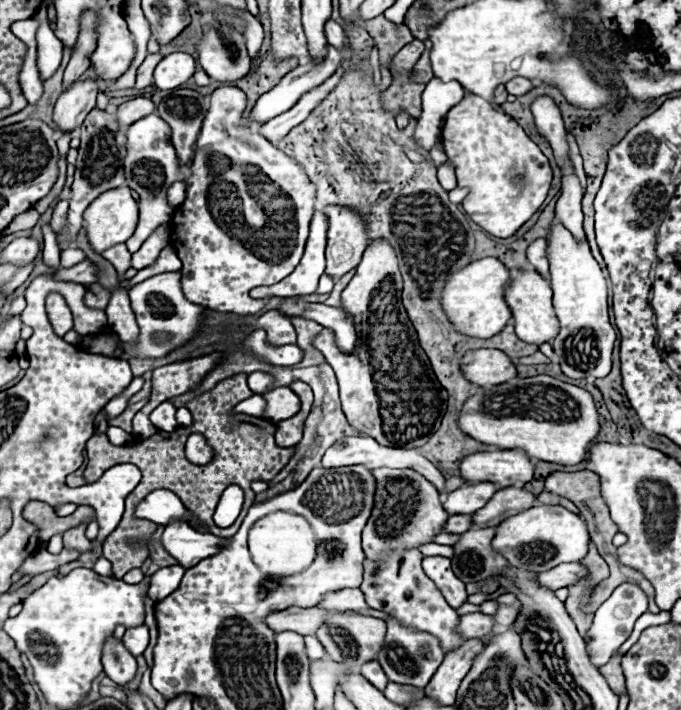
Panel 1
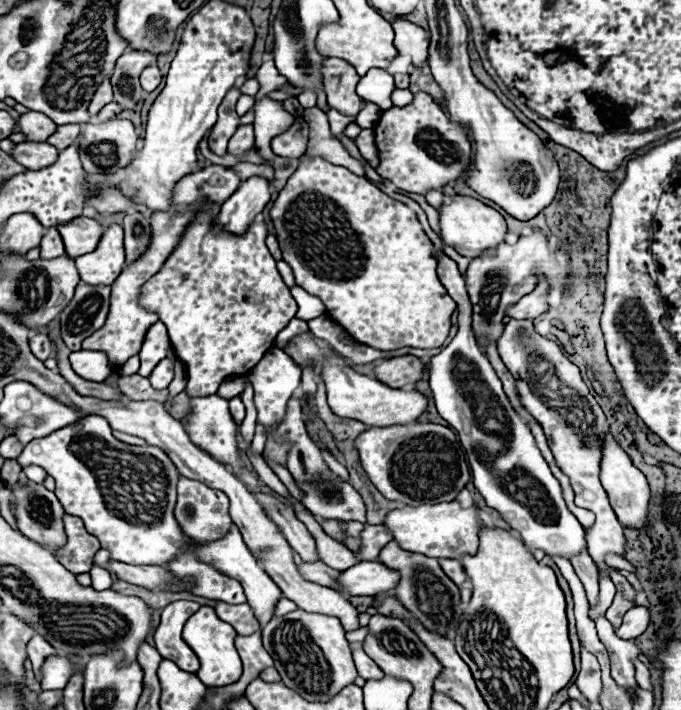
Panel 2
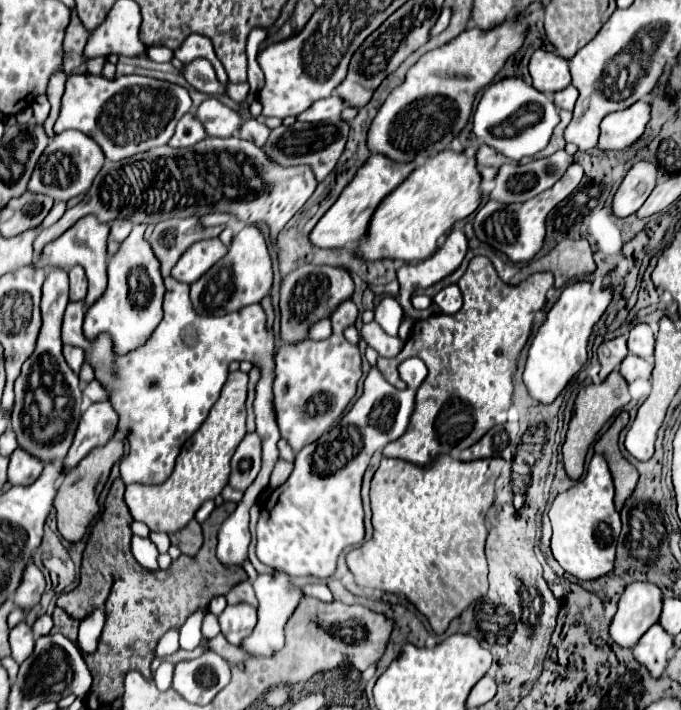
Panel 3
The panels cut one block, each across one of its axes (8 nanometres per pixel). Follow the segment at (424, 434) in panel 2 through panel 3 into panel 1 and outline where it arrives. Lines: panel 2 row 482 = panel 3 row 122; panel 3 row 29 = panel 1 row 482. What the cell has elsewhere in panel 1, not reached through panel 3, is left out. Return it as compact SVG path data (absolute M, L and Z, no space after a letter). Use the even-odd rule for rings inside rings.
M496 450L496 452L476 452L462 460L460 472L464 480L474 482L494 482L500 488L510 484L526 484L534 478L534 462L524 450Z

